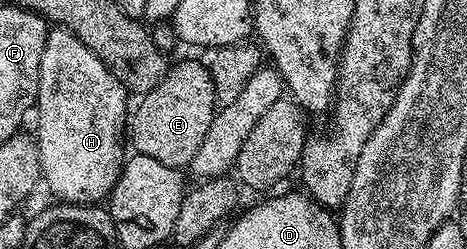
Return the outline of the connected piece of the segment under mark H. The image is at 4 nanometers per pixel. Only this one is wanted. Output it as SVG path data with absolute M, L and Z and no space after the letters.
M50 28L47 35L47 43L43 47L43 63L39 67L39 91L37 92L37 104L35 106L35 117L37 113L35 140L39 151L39 159L41 160L41 176L44 188L49 188L57 196L54 198L58 202L71 205L97 205L104 202L109 194L112 193L117 177L121 174L121 166L127 160L127 118L131 113L131 101L129 105L129 100L131 100L130 94L119 83L119 79L115 79L115 75L111 75L109 68L70 29Z

